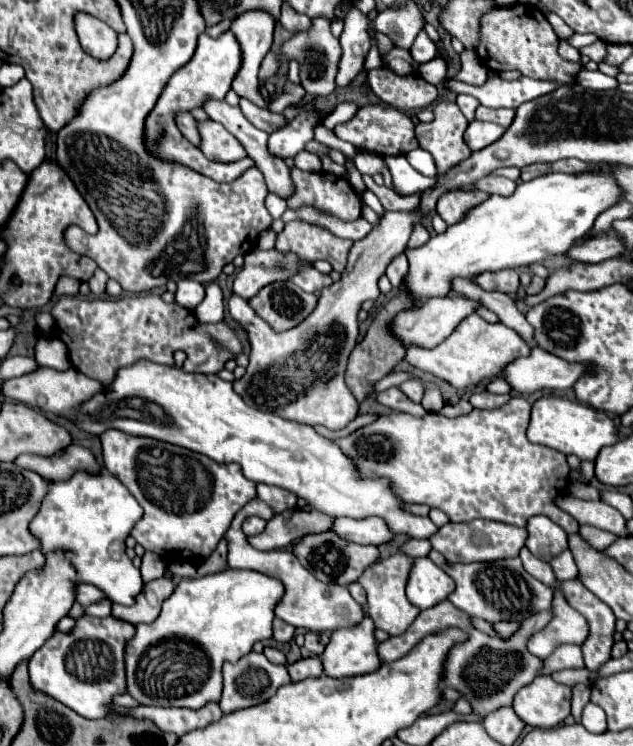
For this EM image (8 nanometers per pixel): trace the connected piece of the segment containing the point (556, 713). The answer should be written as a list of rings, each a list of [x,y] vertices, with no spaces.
[[[537,675],[533,683],[517,691],[513,709],[531,727],[549,729],[565,721],[571,711],[571,691],[553,681],[551,675]]]

